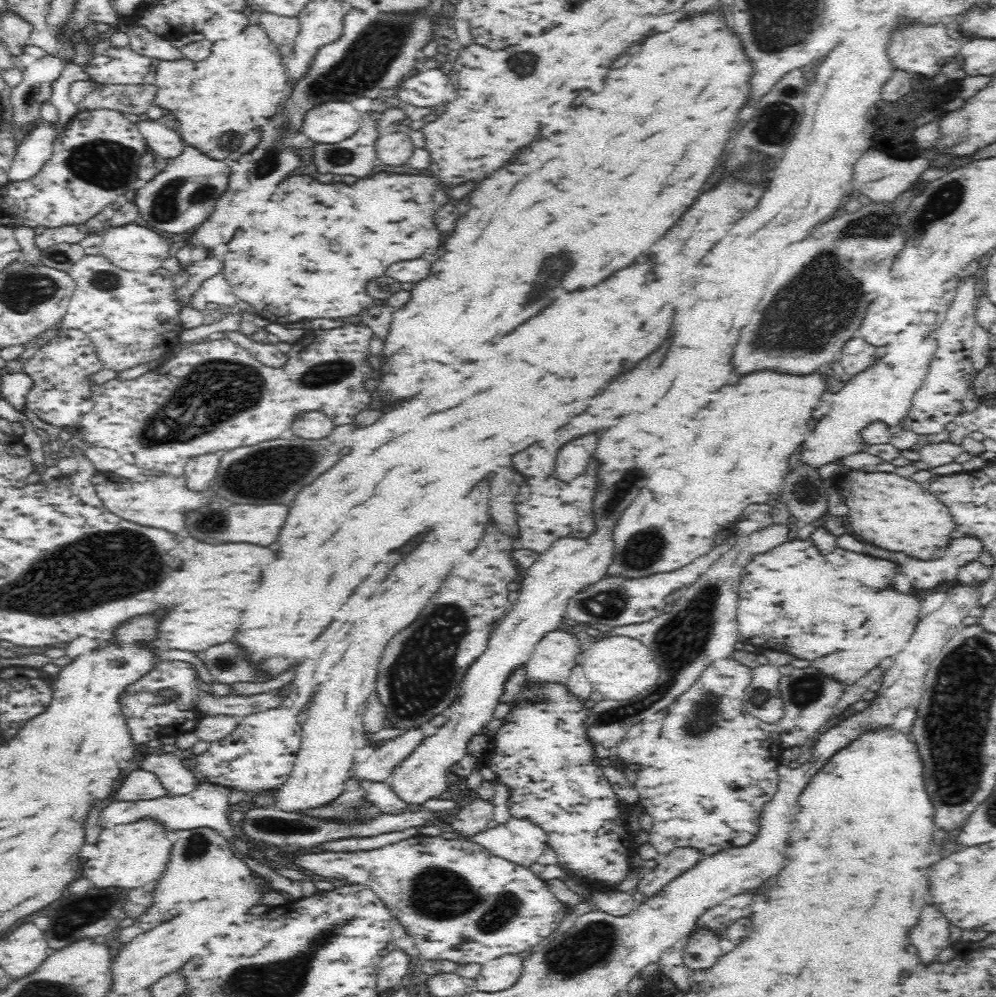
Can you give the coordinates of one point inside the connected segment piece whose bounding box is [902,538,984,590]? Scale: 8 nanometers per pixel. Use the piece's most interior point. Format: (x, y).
(922, 574)

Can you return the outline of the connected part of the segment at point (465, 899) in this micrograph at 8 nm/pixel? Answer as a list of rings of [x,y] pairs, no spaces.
[[[418,835],[380,848],[308,853],[298,856],[293,862],[303,870],[320,876],[350,878],[350,882],[367,886],[395,922],[414,940],[418,954],[427,960],[484,964],[505,954],[528,951],[555,930],[566,912],[566,905],[556,899],[546,882],[534,875],[530,866],[523,867],[492,854],[466,838],[452,840],[442,836]]]

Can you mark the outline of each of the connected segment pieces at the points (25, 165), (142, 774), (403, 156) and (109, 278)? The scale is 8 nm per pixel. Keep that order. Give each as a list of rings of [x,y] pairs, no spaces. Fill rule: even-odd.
[[[47,122],[28,130],[17,145],[16,154],[6,170],[8,180],[22,182],[32,178],[51,155],[52,142],[56,138],[56,126]]]
[[[130,770],[125,774],[118,788],[110,794],[112,800],[150,800],[168,793],[158,778],[146,770]]]
[[[406,130],[377,136],[373,144],[377,161],[388,166],[400,166],[411,155],[414,145]]]
[[[84,254],[71,263],[67,273],[74,279],[76,292],[70,298],[68,312],[62,318],[62,326],[79,328],[86,333],[106,368],[124,370],[152,358],[160,359],[166,352],[180,346],[178,337],[184,329],[180,320],[182,307],[174,299],[176,291],[171,285],[172,272],[164,267],[145,272],[122,270],[107,261],[102,254]]]

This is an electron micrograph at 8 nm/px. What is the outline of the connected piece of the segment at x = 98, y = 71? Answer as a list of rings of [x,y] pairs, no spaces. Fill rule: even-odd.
[[[102,40],[96,44],[93,58],[84,69],[95,83],[139,85],[151,70],[151,60],[127,47],[114,47],[110,41]]]

